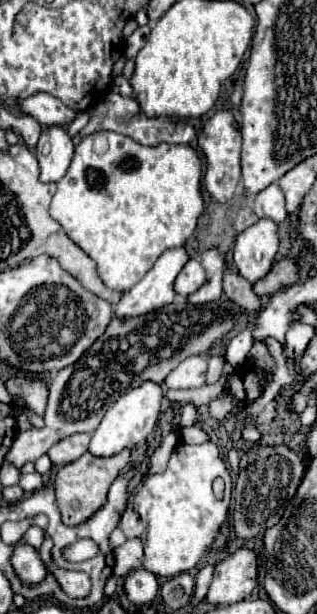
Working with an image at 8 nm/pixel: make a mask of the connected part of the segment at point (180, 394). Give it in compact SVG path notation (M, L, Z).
M225 363L225 367L223 367L223 375L221 375L221 379L217 381L217 383L213 383L213 385L203 385L203 387L199 387L199 389L191 389L191 391L167 391L165 395L167 395L167 399L171 401L171 403L193 403L195 407L199 407L199 405L205 405L205 403L211 403L213 399L217 399L219 395L221 395L221 391L225 389L225 383L227 383L227 379L229 379L229 375L233 373L233 367L229 365L229 363Z

